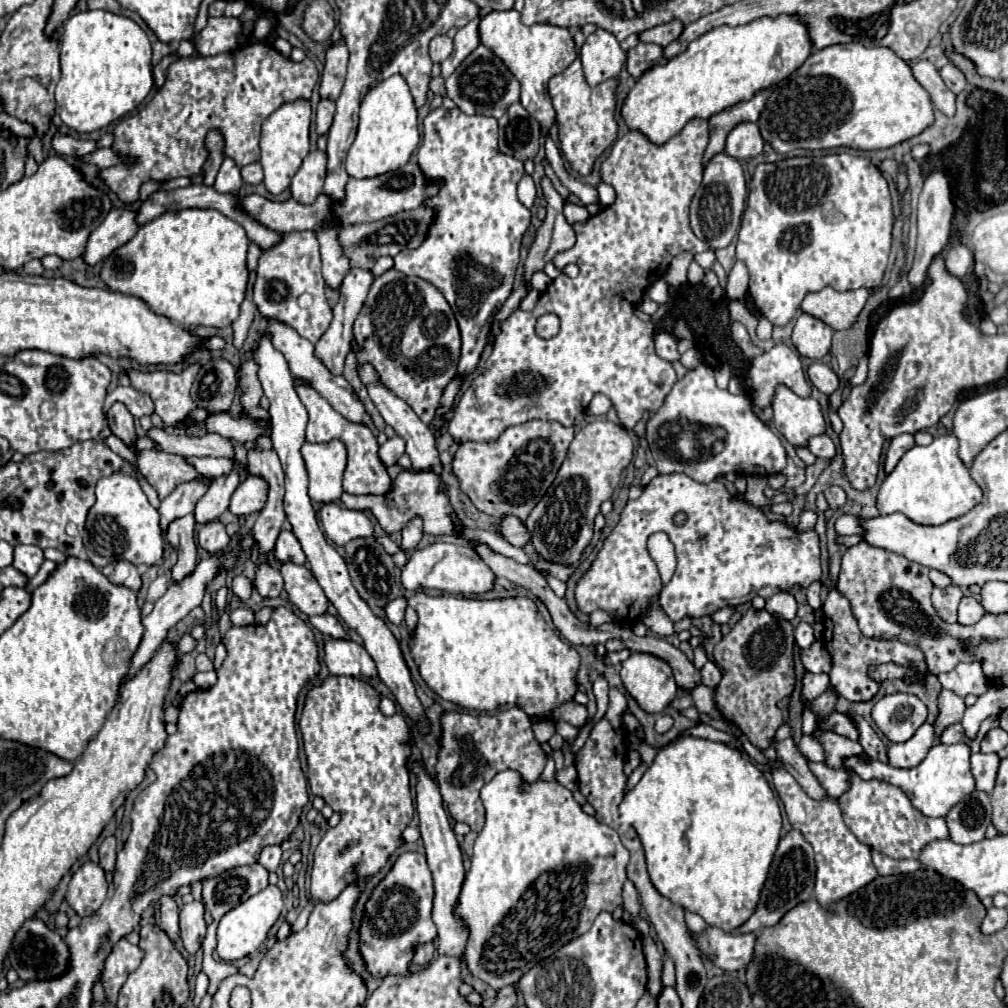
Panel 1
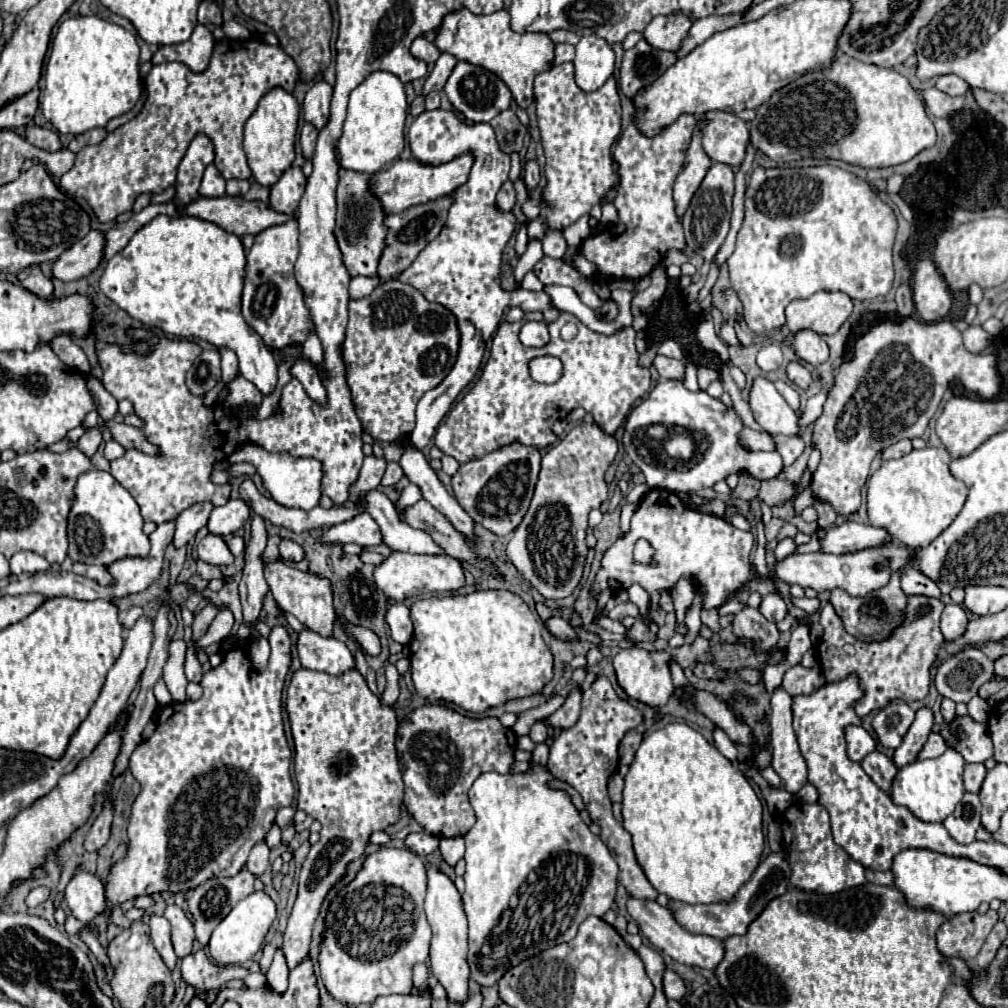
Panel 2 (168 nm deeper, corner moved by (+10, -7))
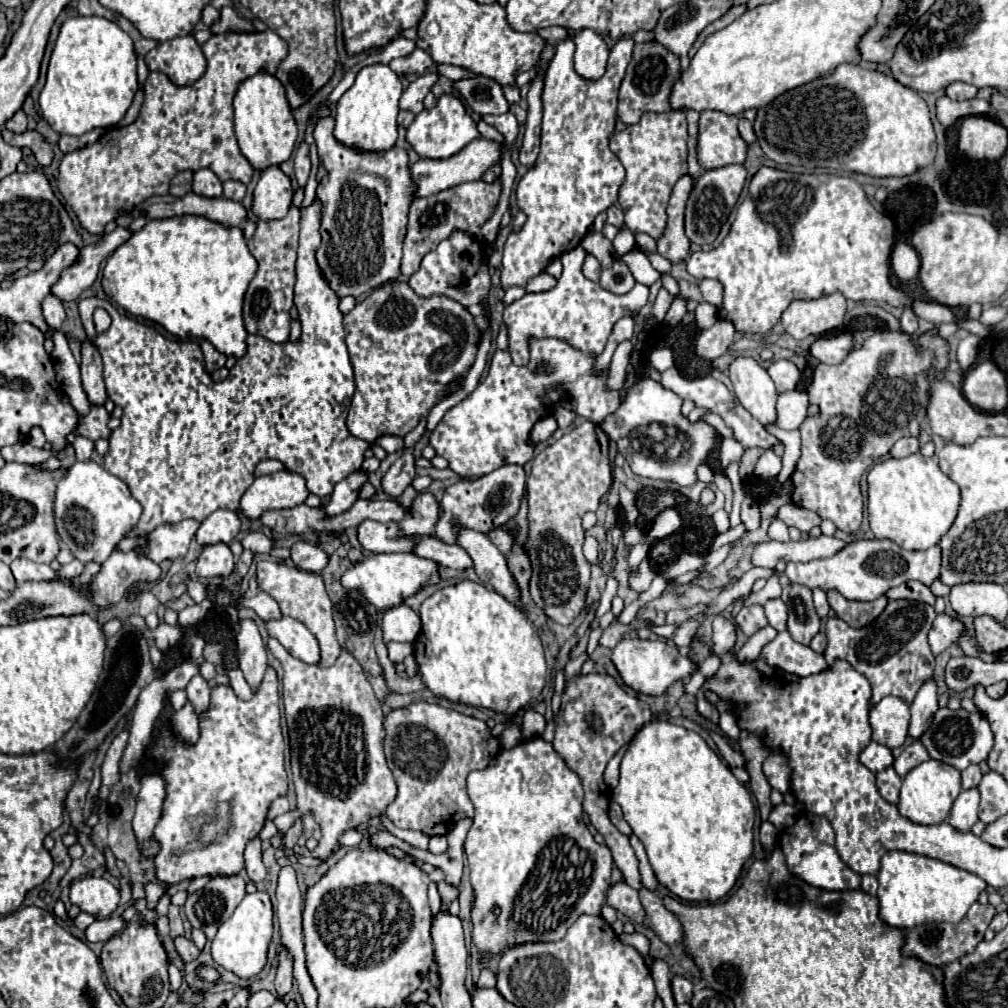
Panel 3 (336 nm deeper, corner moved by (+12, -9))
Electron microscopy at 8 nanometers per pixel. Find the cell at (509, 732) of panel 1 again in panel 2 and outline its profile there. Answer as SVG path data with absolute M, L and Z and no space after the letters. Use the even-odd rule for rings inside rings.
M426 704L412 710L400 724L398 724L398 738L396 738L396 752L400 770L404 776L404 806L406 812L430 834L442 836L464 836L474 826L474 812L470 812L468 790L472 782L490 770L498 770L502 774L512 772L514 762L514 748L516 738L512 734L512 742L508 742L506 728L500 724L498 718L468 718L456 710L450 710L440 704Z

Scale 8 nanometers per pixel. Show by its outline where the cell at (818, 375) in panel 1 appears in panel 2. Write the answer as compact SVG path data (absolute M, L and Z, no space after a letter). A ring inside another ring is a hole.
M788 362L786 364L786 376L788 376L788 380L792 382L792 384L796 384L796 386L800 386L800 388L808 388L810 386L810 382L812 382L812 378L810 378L810 370L804 366L804 364L800 364L800 362Z

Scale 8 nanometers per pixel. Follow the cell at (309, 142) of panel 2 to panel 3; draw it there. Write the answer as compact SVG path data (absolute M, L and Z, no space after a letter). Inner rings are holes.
M302 142L296 150L296 156L294 156L294 170L296 170L296 178L298 178L298 184L304 186L306 180L308 180L308 174L310 174L310 146L306 142Z

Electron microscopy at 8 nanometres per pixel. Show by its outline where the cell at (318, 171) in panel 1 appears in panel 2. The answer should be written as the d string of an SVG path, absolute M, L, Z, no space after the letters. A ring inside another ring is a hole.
M292 166L280 176L280 180L274 186L270 186L268 206L274 212L294 214L304 194L304 188L306 188L306 176L302 174L300 168Z

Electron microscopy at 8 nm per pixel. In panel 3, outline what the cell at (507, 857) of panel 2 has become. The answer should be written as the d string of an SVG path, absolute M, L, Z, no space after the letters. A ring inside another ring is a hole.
M542 738L524 740L520 746L498 754L496 764L468 776L468 796L474 804L474 824L466 836L464 852L470 864L474 892L472 942L484 956L498 956L506 948L526 942L562 940L582 914L598 916L610 890L612 854L598 844L582 820L584 790L580 778Z

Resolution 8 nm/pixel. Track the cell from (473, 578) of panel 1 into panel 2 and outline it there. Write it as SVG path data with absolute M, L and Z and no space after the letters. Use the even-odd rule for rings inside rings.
M392 552L380 566L374 568L374 582L378 590L384 592L386 598L402 602L404 598L432 592L452 592L464 586L462 564L450 556L428 556L428 554L408 554L408 552Z

